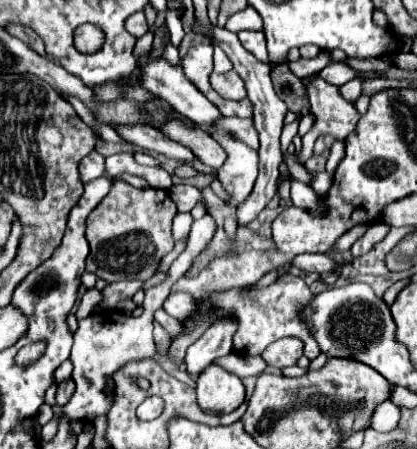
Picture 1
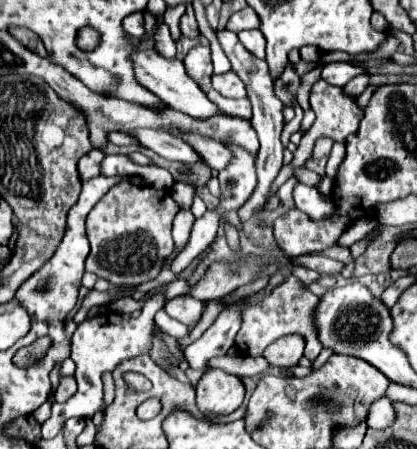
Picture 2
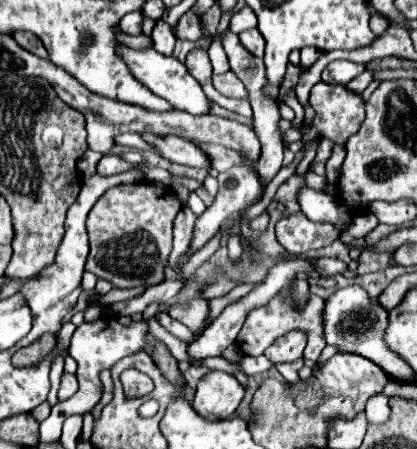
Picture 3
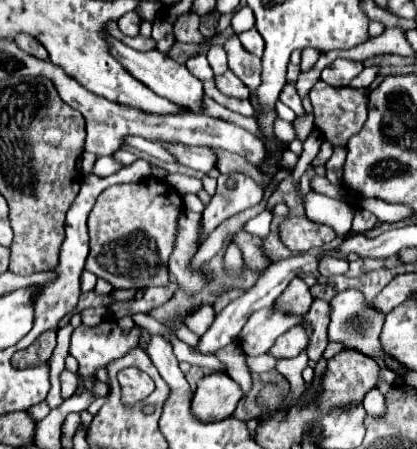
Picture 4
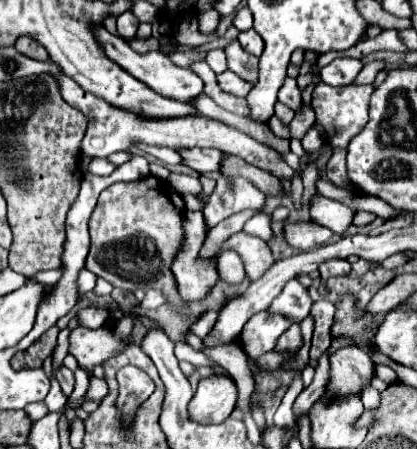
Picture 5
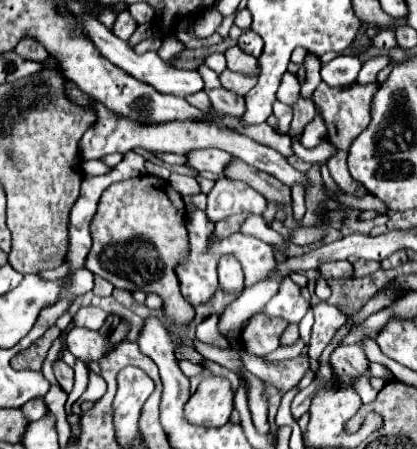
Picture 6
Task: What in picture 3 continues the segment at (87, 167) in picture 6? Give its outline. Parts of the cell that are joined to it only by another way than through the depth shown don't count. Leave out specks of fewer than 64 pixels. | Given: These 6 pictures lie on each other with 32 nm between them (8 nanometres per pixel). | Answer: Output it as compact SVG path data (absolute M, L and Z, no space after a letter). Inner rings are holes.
M108 154L108 156L104 156L104 158L100 160L100 164L98 164L98 174L100 174L100 176L112 176L112 174L126 172L128 168L134 168L134 164L126 162L126 160L120 158L120 156Z

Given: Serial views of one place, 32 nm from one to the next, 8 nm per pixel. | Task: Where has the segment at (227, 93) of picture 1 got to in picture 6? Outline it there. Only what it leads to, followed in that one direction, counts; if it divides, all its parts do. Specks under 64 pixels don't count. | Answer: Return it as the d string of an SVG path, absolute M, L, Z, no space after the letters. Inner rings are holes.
M224 70L220 74L220 82L226 90L230 92L236 92L238 96L246 96L248 90L256 84L256 78L248 78L248 76L242 76L242 74L236 74L232 70Z

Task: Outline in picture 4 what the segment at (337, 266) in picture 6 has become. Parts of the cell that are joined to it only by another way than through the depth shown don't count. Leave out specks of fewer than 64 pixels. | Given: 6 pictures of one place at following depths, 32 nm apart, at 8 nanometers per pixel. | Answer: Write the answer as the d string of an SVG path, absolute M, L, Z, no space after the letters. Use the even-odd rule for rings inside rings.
M324 258L318 264L318 272L324 278L338 276L338 274L346 274L348 272L348 262L342 260L342 258Z

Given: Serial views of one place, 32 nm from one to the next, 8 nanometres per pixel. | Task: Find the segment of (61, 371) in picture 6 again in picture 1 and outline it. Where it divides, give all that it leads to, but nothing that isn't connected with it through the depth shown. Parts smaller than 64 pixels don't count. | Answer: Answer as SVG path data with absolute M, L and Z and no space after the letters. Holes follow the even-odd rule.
M72 380L62 382L62 384L58 386L58 392L56 392L56 402L58 402L60 406L64 406L64 404L72 398L72 392L74 392L74 384L72 384Z

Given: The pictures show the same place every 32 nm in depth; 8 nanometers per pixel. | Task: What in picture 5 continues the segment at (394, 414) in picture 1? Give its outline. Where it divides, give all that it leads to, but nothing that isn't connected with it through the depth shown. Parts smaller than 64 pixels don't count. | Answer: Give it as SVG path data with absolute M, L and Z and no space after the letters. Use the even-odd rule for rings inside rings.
M372 386L364 388L362 390L362 402L364 402L366 410L378 410L378 406L380 406L380 392L376 388L372 388Z

